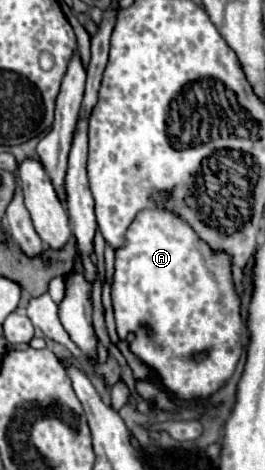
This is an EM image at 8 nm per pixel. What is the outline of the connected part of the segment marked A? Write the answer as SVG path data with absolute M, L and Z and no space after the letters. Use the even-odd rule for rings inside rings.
M157 207L143 209L135 215L135 221L127 227L125 243L115 249L111 299L119 339L125 339L129 331L135 333L129 349L147 367L157 371L161 383L173 397L181 401L211 397L231 379L243 351L241 299L231 271L231 255L213 251L175 211ZM201 351L207 353L205 359L195 361L193 355Z

